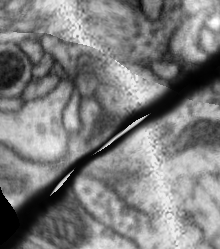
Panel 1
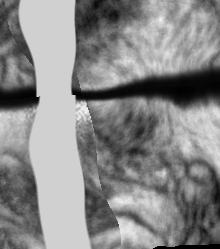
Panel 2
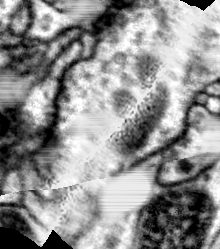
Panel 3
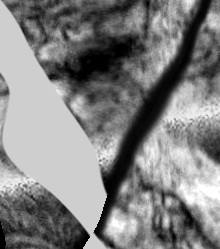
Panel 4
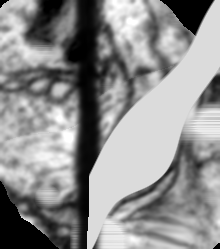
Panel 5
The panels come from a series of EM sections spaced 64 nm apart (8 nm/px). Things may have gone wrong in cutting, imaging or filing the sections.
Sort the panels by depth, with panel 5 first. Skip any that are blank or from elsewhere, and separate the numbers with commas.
5, 2, 4, 1, 3

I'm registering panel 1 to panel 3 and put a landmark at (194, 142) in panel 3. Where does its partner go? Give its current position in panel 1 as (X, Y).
(140, 232)

